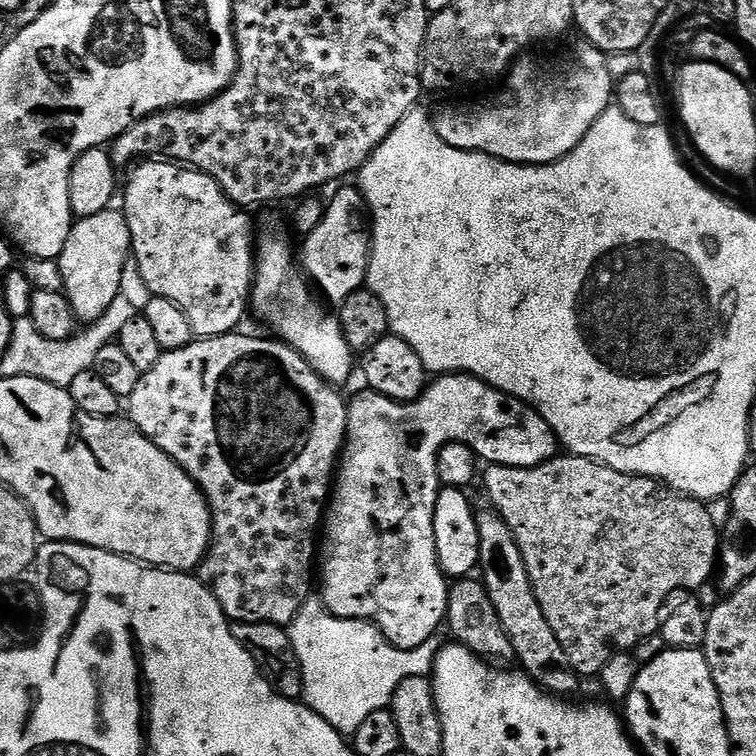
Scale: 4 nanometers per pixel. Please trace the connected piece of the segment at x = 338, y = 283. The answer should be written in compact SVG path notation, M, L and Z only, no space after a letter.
M356 186L339 188L335 189L337 192L333 194L332 201L327 201L324 221L303 237L304 249L298 252L305 277L317 289L320 287L324 291L323 299L332 306L339 306L346 298L350 298L350 294L365 287L368 258L372 250L370 213L364 201L364 193Z

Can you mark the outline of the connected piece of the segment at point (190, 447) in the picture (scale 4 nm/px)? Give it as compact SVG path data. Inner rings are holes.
M240 335L196 338L185 348L165 352L150 371L141 375L134 394L126 397L126 416L147 440L154 442L154 446L158 446L162 454L169 456L200 487L200 493L206 498L212 515L212 540L208 543L207 556L200 563L198 579L208 587L210 594L214 594L225 616L237 624L266 622L288 626L300 613L304 603L313 595L312 559L315 556L317 559L318 556L318 533L321 531L322 521L326 516L326 505L334 487L334 473L346 447L348 404L336 393L339 391L326 383L312 369L310 362L306 362L306 358L302 358L302 354L295 352L289 344L276 338L259 340L256 336Z

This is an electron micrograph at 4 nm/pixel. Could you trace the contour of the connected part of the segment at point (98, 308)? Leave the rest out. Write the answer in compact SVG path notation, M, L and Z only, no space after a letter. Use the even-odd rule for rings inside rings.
M109 210L73 223L59 261L64 279L63 293L68 297L77 321L91 322L101 318L114 298L120 295L122 266L126 266L131 251L132 235L123 211Z

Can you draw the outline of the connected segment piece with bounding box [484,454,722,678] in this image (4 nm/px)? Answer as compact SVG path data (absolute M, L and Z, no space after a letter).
M557 454L545 464L539 464L533 468L511 468L510 466L497 464L489 467L487 470L489 472L484 476L484 488L488 491L489 502L492 503L489 505L504 519L506 526L512 531L518 544L518 550L522 552L522 558L526 562L526 570L530 574L530 582L534 586L534 594L538 598L538 606L542 606L542 614L546 614L546 622L550 622L550 630L554 630L554 638L558 638L558 642L562 642L562 650L566 650L566 658L570 658L570 666L576 671L576 675L581 678L587 678L587 676L592 676L592 678L599 677L600 671L606 666L606 662L610 662L610 658L614 658L618 654L627 653L629 650L635 649L638 642L642 642L646 638L657 635L660 631L660 613L664 611L664 603L668 601L669 596L674 595L675 592L703 589L705 585L709 583L707 580L710 579L711 576L713 579L714 573L717 571L718 553L720 551L722 536L718 528L716 532L716 524L712 521L711 514L708 513L709 505L703 500L695 500L692 496L681 496L679 492L672 491L671 488L661 484L658 480L651 480L649 476L631 476L625 472L614 470L605 464L600 464L597 460L573 456L571 454Z

